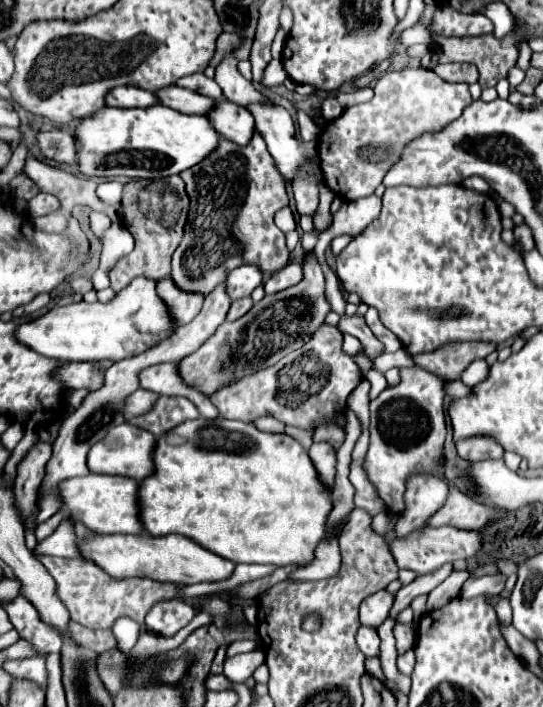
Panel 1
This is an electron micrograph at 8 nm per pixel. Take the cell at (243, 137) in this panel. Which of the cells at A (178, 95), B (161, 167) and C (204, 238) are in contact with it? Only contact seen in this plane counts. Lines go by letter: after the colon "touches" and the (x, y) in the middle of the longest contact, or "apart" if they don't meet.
A: touches (212, 108)
B: touches (214, 127)
C: touches (237, 144)

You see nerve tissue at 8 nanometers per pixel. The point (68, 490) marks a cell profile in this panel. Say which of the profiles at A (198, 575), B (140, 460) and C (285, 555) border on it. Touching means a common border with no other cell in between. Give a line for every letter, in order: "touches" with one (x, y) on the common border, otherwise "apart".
A: touches (122, 534)
B: touches (116, 475)
C: touches (139, 509)

